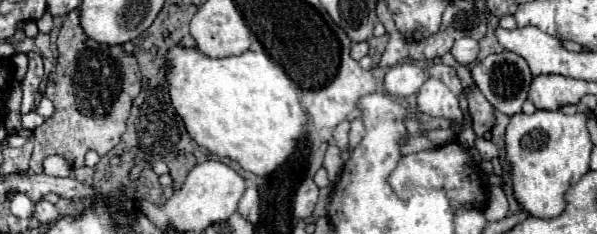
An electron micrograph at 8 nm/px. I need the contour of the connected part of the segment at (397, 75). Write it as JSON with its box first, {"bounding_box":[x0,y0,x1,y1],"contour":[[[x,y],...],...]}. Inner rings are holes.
{"bounding_box":[384,62,426,96],"contour":[[[400,62],[386,70],[384,76],[384,92],[390,96],[412,96],[424,84],[426,72],[422,64],[416,62]]]}

